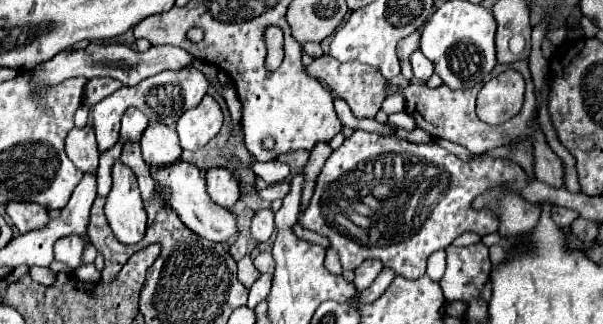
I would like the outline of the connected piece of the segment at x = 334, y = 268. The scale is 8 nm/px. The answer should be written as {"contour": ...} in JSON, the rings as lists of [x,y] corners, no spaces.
{"contour":[[[327,249],[327,257],[325,257],[325,267],[331,271],[331,273],[335,273],[335,275],[341,275],[341,271],[343,271],[343,267],[341,267],[341,261],[337,259],[337,251],[333,251],[333,249]]]}

